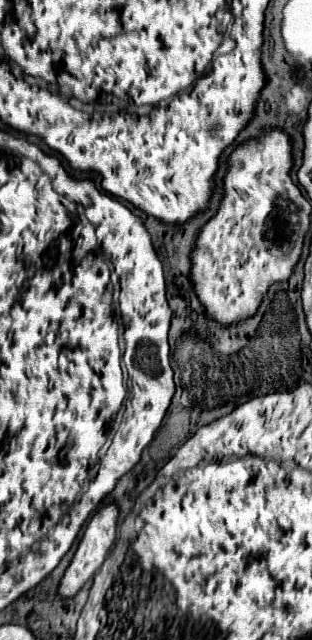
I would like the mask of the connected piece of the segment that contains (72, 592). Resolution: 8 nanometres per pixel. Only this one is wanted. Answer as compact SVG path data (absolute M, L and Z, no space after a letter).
M110 504L110 506L102 506L90 520L78 544L78 550L70 566L66 568L64 578L60 580L58 596L62 600L74 598L102 566L116 536L116 518L118 518L118 506Z

